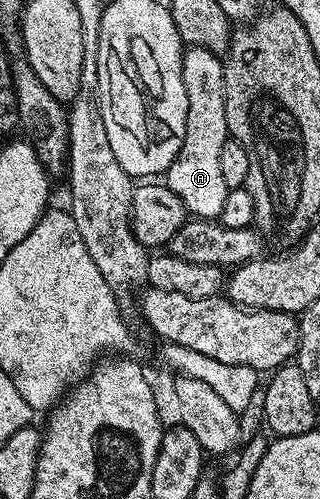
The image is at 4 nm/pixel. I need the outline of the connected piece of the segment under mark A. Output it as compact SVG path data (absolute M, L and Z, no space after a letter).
M185 48L183 54L183 86L187 98L187 126L183 146L163 174L167 185L183 202L190 217L217 220L227 199L229 187L223 182L220 155L223 142L231 139L227 126L227 98L225 97L225 65L218 53L206 48Z

